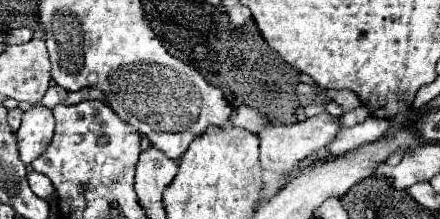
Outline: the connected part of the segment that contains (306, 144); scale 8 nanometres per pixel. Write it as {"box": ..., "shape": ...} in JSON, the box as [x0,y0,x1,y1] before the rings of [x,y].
{"box":[258,114,342,172],"shape":[[[318,114],[312,118],[306,118],[304,122],[296,122],[290,126],[270,126],[264,128],[262,132],[258,132],[260,138],[260,162],[264,170],[274,170],[274,172],[284,172],[290,170],[296,162],[300,162],[302,158],[310,156],[312,152],[318,152],[322,148],[326,148],[338,134],[338,130],[342,128],[340,120],[332,114]]]}

